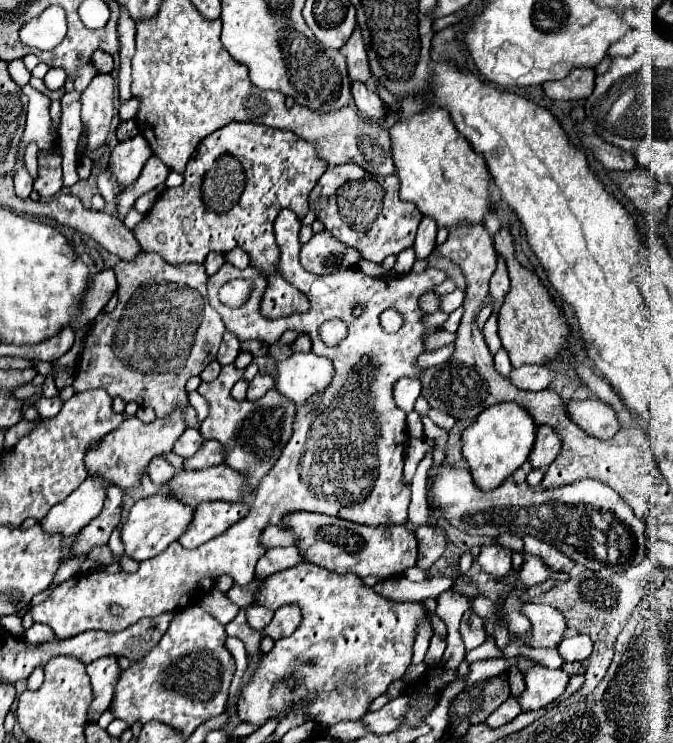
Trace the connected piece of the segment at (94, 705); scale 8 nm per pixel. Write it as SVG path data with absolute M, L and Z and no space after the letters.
M110 655L92 661L86 669L92 679L92 693L94 693L94 701L90 703L90 723L96 723L100 715L110 707L110 701L114 697L114 683L120 675L120 667L116 657Z

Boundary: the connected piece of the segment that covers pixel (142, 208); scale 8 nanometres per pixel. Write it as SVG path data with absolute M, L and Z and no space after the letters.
M150 191L150 193L146 193L146 195L142 195L138 201L136 201L136 209L144 215L144 213L148 213L150 211L150 207L154 205L154 201L156 201L156 197L158 197L158 191Z

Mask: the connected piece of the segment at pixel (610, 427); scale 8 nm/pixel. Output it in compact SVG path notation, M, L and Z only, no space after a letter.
M600 399L566 401L566 413L570 413L570 419L592 437L610 439L620 431L614 409Z

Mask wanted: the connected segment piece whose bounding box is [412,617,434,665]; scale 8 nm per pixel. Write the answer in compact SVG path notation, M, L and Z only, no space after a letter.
M422 619L418 623L418 629L416 629L416 641L414 641L414 659L412 663L422 663L424 661L424 655L426 655L426 649L428 649L428 643L430 643L430 637L434 635L432 631L432 625L430 625L430 619Z

